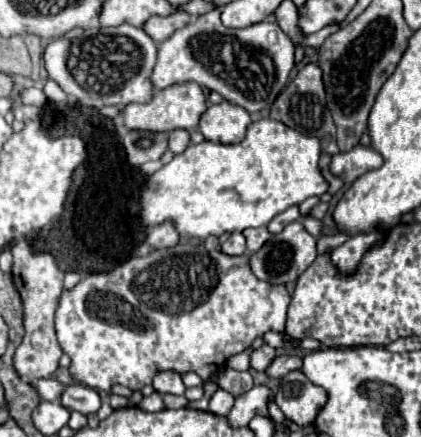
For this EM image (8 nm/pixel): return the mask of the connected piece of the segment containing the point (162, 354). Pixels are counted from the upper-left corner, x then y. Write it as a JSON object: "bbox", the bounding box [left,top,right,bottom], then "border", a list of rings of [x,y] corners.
{"bbox":[56,242,290,396],"border":[[[180,242],[168,250],[152,250],[148,256],[132,256],[122,266],[106,274],[90,274],[76,288],[64,290],[56,310],[58,342],[70,356],[70,376],[94,390],[110,390],[114,384],[140,390],[152,384],[156,372],[174,370],[178,374],[196,372],[208,386],[208,396],[218,386],[212,380],[226,360],[246,348],[266,332],[282,332],[286,324],[286,308],[290,294],[286,286],[272,286],[258,280],[250,266],[248,256],[228,256],[220,250],[212,254],[204,244]]]}

